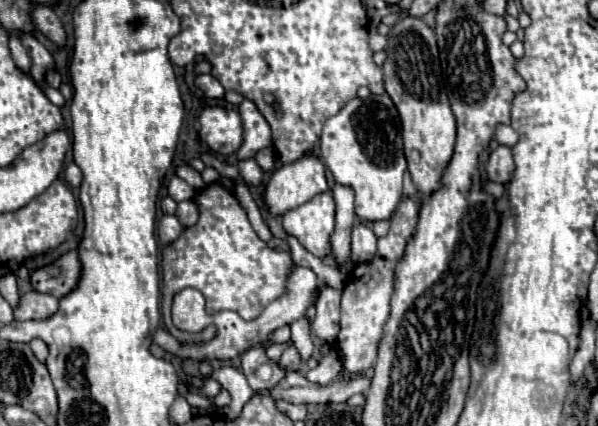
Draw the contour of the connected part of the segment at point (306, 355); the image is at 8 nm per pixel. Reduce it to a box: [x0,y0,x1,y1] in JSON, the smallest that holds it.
[290,317,314,361]

